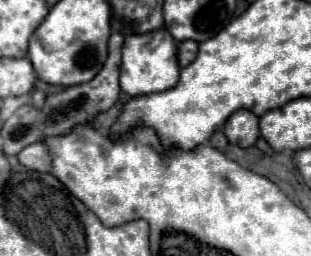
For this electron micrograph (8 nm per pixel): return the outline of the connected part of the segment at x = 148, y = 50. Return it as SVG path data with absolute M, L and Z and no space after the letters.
M164 27L146 35L128 35L122 47L122 69L120 69L122 91L136 97L168 91L170 87L174 87L180 75L176 49L178 49L176 39Z

